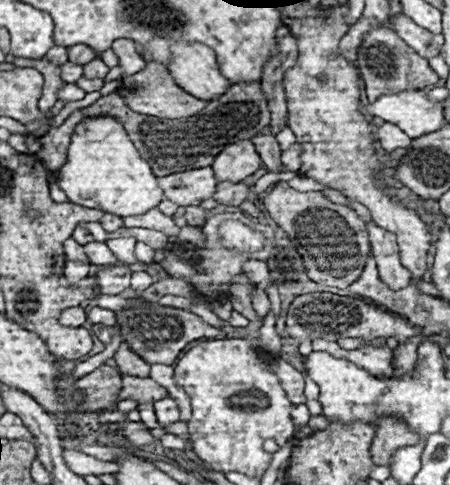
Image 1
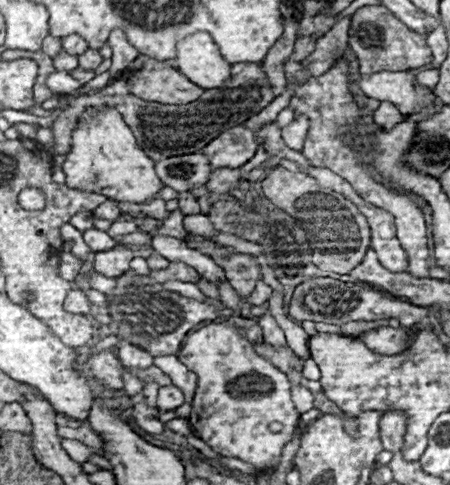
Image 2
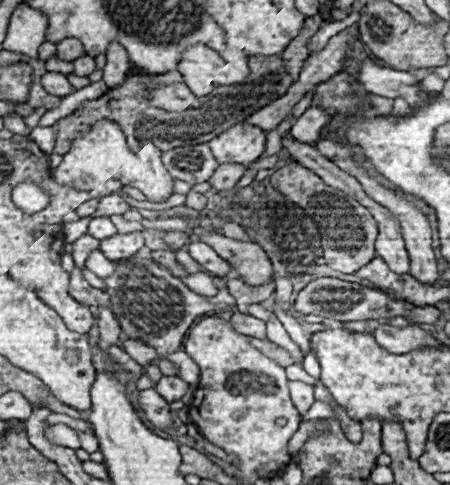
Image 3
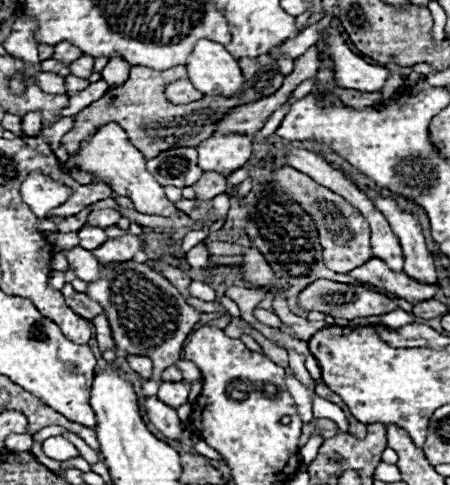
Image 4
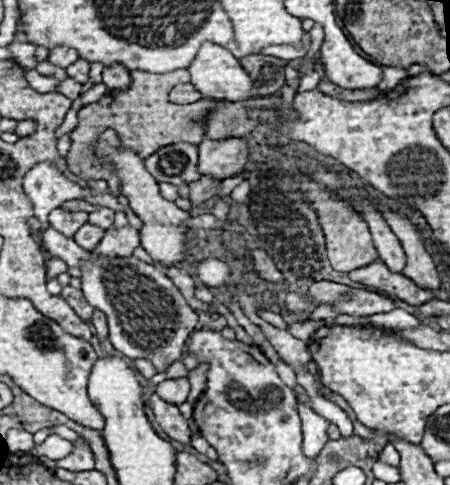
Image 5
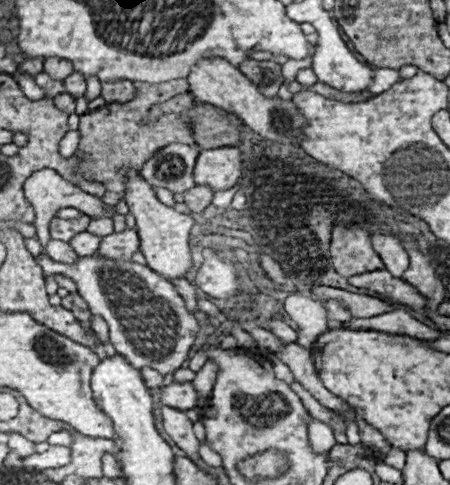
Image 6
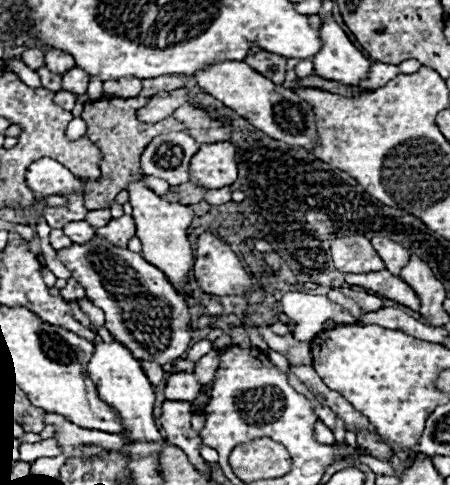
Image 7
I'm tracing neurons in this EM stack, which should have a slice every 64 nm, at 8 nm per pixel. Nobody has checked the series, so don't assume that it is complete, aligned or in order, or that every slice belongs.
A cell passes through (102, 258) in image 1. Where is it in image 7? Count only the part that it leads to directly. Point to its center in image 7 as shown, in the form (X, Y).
(79, 232)

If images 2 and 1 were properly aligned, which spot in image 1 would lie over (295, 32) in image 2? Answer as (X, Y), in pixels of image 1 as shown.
(299, 49)

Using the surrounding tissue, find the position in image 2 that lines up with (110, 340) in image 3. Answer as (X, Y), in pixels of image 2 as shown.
(107, 351)

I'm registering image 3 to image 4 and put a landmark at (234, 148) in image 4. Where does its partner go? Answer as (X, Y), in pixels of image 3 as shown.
(246, 144)

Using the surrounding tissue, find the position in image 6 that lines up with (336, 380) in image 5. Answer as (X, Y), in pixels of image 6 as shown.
(339, 384)

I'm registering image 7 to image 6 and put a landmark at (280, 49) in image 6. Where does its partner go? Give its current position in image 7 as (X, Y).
(283, 44)

